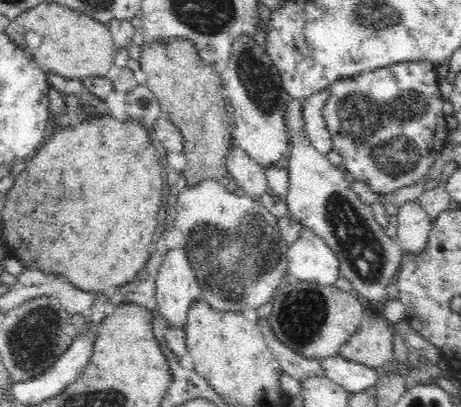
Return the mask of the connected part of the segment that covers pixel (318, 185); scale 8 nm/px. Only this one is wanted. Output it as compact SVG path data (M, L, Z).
M290 98L284 111L284 122L290 146L287 154L290 181L285 197L288 212L292 219L311 229L336 253L340 276L350 280L354 294L362 295L368 301L386 301L386 288L399 274L406 253L397 238L388 236L376 222L372 209L350 189L351 183L346 181L343 169L332 165L327 156L318 153L308 142L301 100Z

